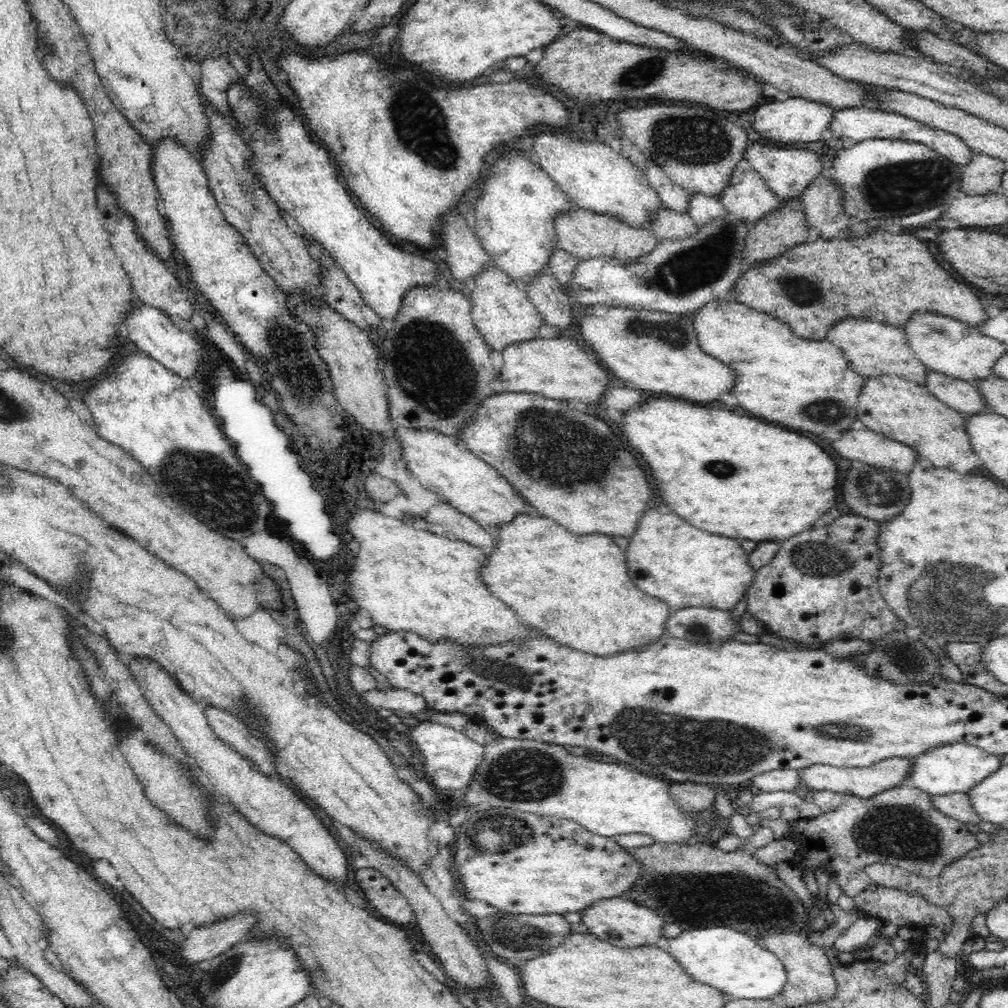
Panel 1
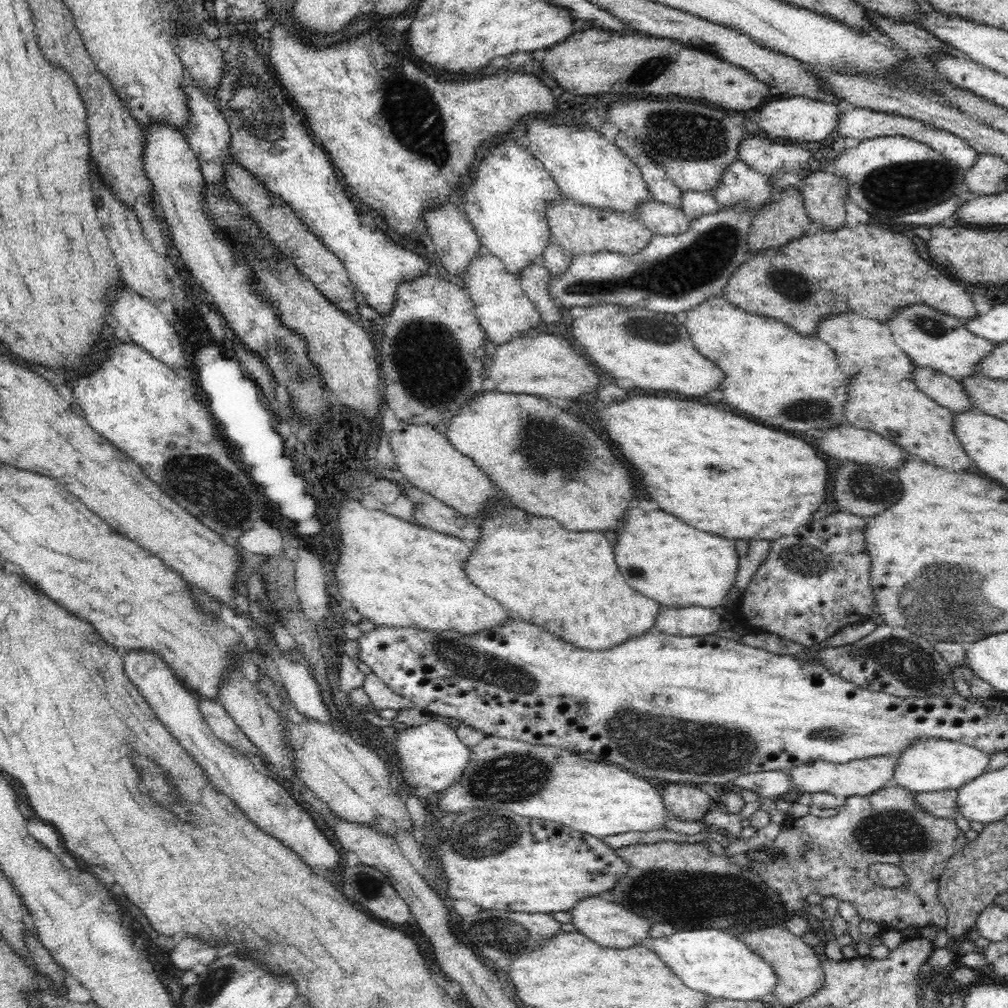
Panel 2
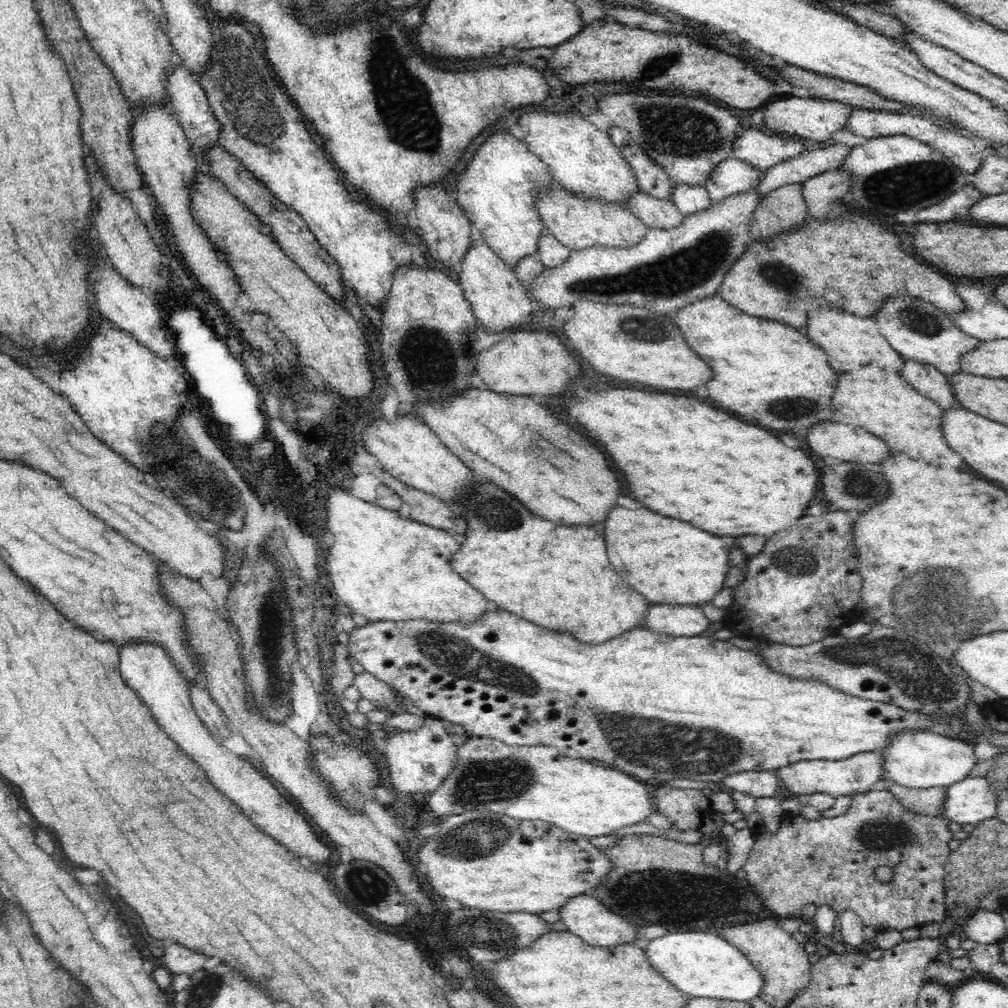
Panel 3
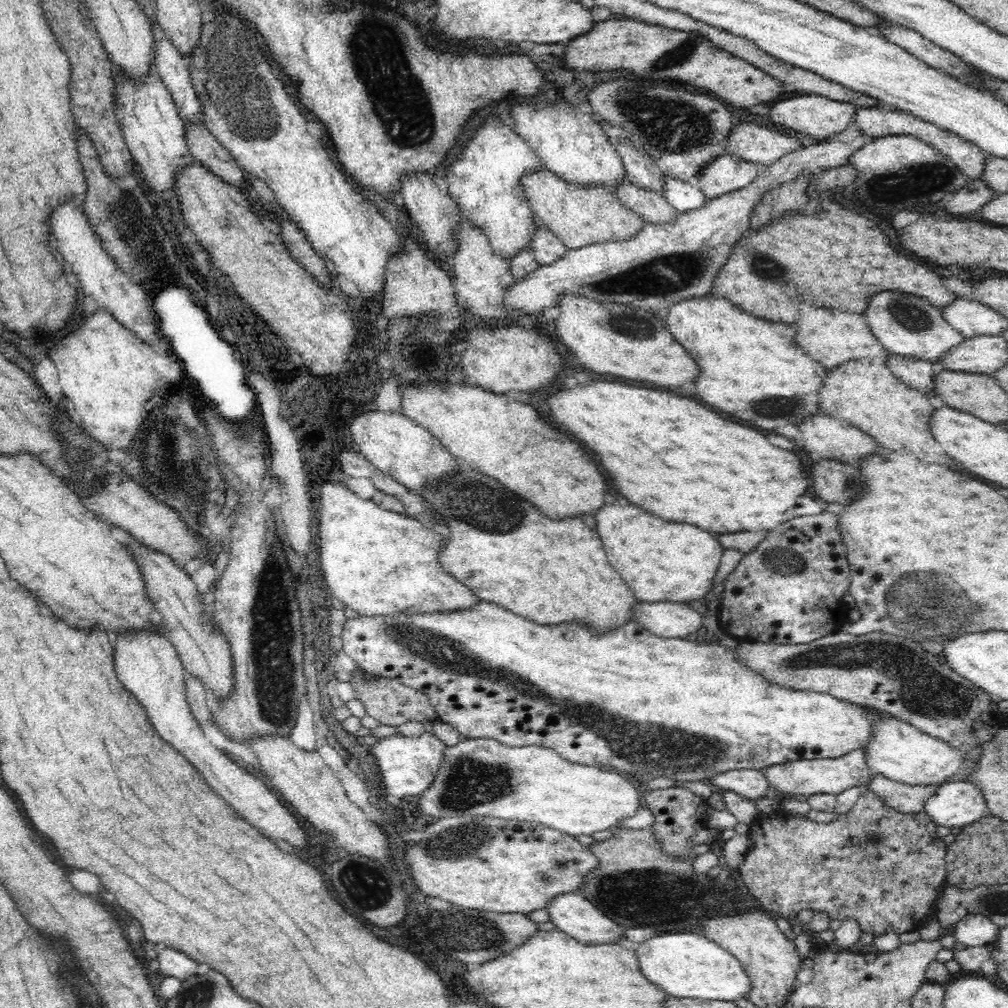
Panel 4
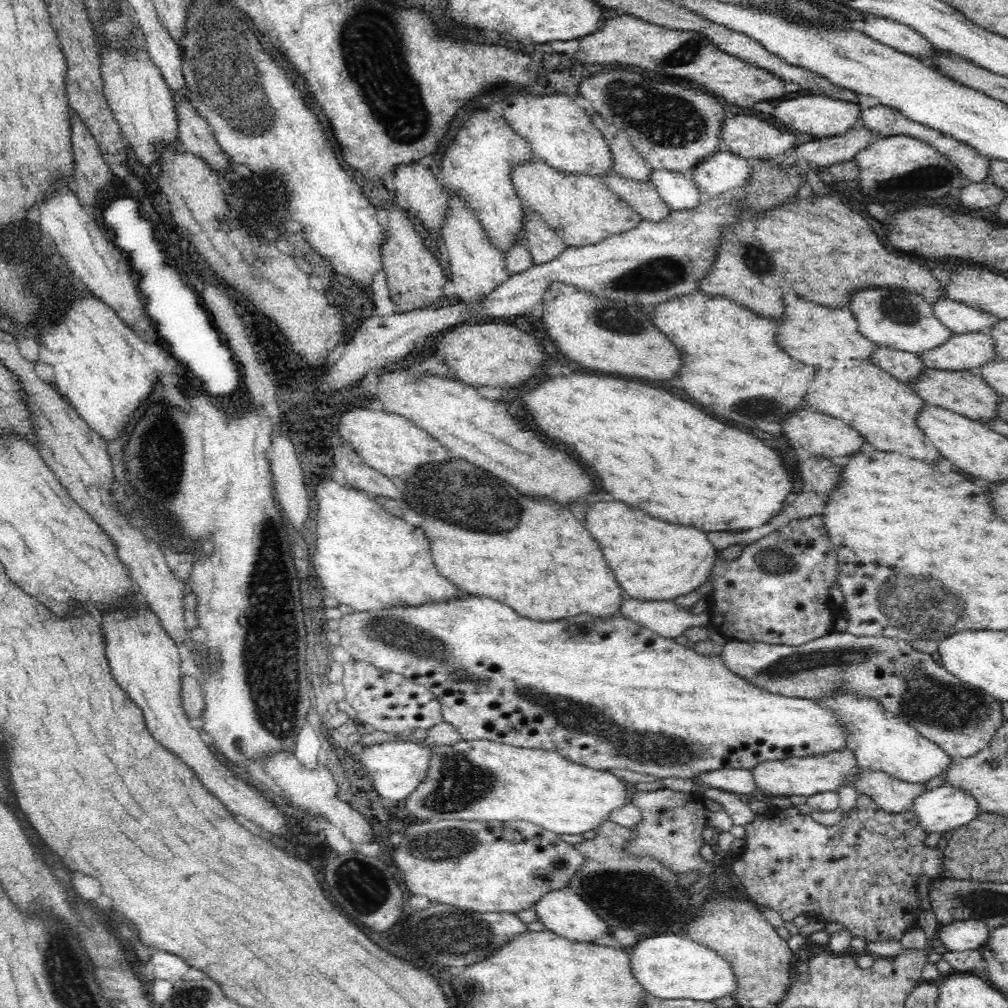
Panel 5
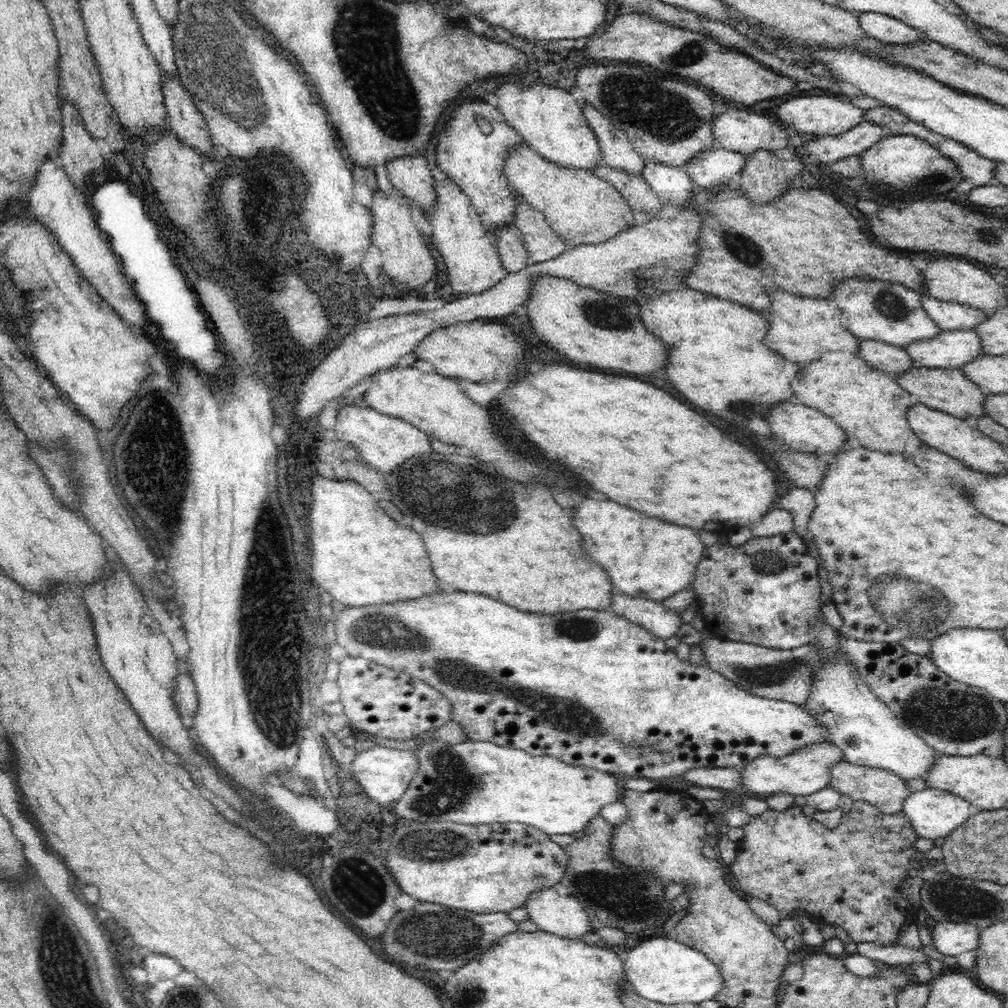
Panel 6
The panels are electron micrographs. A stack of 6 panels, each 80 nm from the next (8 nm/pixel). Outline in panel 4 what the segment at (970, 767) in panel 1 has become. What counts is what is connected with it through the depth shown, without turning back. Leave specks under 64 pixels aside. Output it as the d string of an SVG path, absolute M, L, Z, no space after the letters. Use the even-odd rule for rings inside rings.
M882 715L871 722L870 746L863 748L866 752L866 765L873 773L882 774L886 778L908 784L909 786L932 786L942 783L966 764L966 752L958 751L946 742L928 736L915 726L896 717Z

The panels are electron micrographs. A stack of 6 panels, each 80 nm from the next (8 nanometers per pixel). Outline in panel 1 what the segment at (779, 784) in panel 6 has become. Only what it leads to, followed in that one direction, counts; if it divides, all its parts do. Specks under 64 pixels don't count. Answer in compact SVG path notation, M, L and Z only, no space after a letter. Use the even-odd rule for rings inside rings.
M886 758L878 764L866 767L836 767L824 764L814 764L800 769L800 781L804 791L828 790L838 794L854 795L860 798L870 798L882 791L902 786L912 772L912 763L906 758Z

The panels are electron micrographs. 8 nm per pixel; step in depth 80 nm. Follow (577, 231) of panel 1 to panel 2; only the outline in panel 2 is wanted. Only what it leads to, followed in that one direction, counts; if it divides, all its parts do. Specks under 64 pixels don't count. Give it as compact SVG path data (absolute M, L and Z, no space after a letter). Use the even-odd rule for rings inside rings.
M566 198L548 203L545 211L551 232L549 240L560 244L573 255L596 251L636 254L650 242L653 235L634 213L588 207Z

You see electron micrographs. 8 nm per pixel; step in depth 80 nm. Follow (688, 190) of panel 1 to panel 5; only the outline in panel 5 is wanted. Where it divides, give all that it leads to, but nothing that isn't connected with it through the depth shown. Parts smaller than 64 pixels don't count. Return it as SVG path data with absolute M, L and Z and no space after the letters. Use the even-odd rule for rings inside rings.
M627 67L588 76L582 80L579 91L582 97L590 100L595 110L590 116L591 121L608 143L613 171L624 178L651 183L650 173L653 168L688 174L702 159L719 151L719 134L726 114L722 110L721 100L701 88L690 84L680 86L674 82L656 82L646 78L644 73Z

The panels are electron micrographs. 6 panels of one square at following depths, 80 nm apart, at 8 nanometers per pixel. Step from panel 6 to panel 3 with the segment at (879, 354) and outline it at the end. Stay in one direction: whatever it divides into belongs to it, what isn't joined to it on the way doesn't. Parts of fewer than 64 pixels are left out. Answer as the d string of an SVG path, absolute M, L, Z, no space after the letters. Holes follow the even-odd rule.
M904 359L903 367L898 372L922 396L932 400L940 409L960 409L956 396L952 394L947 376L935 366Z

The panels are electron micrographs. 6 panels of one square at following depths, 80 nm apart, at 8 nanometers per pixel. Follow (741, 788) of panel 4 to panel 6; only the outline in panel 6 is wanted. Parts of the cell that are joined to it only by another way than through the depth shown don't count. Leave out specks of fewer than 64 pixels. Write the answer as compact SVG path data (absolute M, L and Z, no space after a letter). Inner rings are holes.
M690 768L683 778L691 785L718 788L730 792L742 787L742 777L737 768Z

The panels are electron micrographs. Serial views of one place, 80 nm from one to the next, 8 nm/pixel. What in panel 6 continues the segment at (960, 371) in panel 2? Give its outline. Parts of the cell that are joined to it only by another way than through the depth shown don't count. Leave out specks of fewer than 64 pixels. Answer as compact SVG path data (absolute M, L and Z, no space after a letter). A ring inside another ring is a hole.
M850 278L832 286L830 300L846 317L848 331L860 339L878 340L903 349L910 343L926 342L940 334L928 313L922 307L921 296L915 290L894 282Z

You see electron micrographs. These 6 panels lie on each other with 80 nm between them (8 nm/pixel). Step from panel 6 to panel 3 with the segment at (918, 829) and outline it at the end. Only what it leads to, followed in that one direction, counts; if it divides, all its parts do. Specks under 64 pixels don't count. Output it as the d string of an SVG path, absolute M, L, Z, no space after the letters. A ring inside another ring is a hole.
M966 778L946 787L940 817L958 824L973 824L998 816L997 796L992 783L983 778Z

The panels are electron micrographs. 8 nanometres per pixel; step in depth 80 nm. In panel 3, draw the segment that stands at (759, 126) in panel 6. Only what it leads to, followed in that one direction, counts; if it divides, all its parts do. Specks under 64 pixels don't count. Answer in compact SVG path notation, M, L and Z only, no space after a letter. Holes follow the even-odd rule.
M750 127L738 132L730 156L746 161L765 173L775 164L797 157L804 151L804 144L794 138L782 138L767 134L762 127Z

